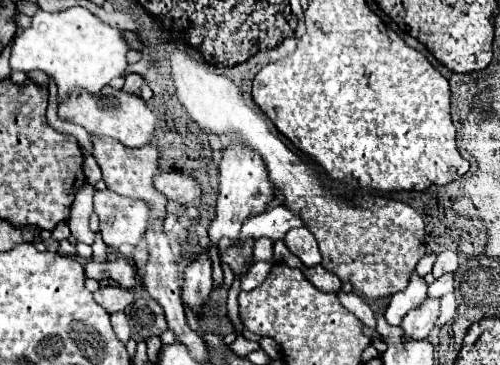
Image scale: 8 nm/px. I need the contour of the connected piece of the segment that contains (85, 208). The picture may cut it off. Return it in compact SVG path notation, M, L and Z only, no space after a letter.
M85 183L85 187L81 187L81 191L77 191L73 207L71 207L71 217L69 217L69 229L71 235L77 241L83 241L87 245L93 245L95 241L95 233L89 229L89 215L93 213L93 185Z

